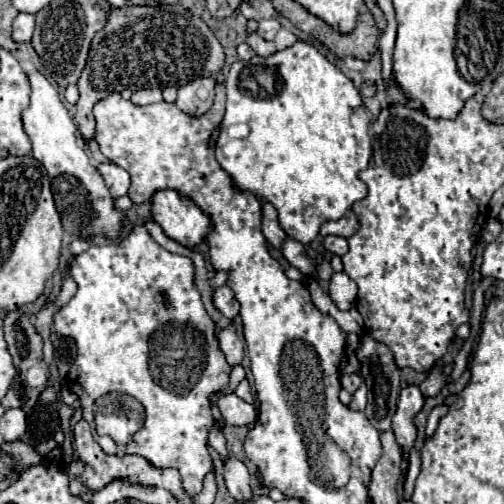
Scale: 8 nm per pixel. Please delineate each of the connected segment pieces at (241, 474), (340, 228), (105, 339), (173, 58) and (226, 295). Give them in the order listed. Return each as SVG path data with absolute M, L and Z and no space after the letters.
M228 456L224 460L224 482L236 500L252 500L250 474L242 460Z
M348 210L340 220L326 222L326 224L320 228L320 234L322 234L322 236L334 234L334 236L350 238L356 230L358 230L358 218L356 218L356 214L354 214L352 210Z
M134 226L132 232L128 234L126 240L122 240L120 244L108 244L108 246L90 246L86 252L74 256L70 262L68 262L68 274L74 278L74 282L78 284L78 290L76 294L70 298L70 302L66 302L56 314L54 314L54 328L58 334L62 336L68 336L76 342L76 348L78 348L78 356L74 360L74 366L70 370L72 374L72 382L68 384L70 390L80 398L80 404L82 404L82 412L84 412L84 420L94 426L94 414L92 414L92 406L96 402L96 398L100 398L102 394L108 394L108 392L120 392L120 394L128 394L128 396L134 396L146 410L146 422L144 426L140 428L140 432L134 434L134 438L128 442L128 444L116 444L112 442L112 438L108 436L98 436L94 432L94 438L96 442L102 446L104 452L108 454L138 454L138 456L144 456L152 466L156 468L176 468L182 476L182 488L188 496L196 496L200 490L202 490L202 480L208 472L212 472L212 456L208 452L208 434L210 434L210 428L214 424L214 418L212 418L212 412L210 412L210 394L214 392L220 392L220 390L226 390L228 388L228 378L230 378L230 366L220 350L220 344L218 344L218 338L216 338L216 330L214 330L214 322L210 320L210 316L206 314L204 310L204 304L200 300L200 294L194 286L194 264L188 256L178 256L178 254L172 254L168 250L164 250L160 244L156 244L152 240L152 236L146 232L144 226Z
M180 4L174 6L156 6L156 8L148 8L148 6L122 6L122 8L110 8L108 12L108 22L102 30L98 30L92 38L90 44L90 52L88 52L88 60L86 66L80 74L78 80L78 92L80 98L76 102L76 126L82 134L82 138L92 138L94 136L94 116L92 116L92 108L94 104L104 98L104 94L110 92L122 92L122 90L142 90L142 88L166 88L168 84L172 84L174 88L182 86L184 82L190 82L196 76L218 76L218 72L224 66L224 50L220 46L220 42L216 40L216 36L210 32L210 28L206 26L206 22L194 14L190 14L186 8L182 8Z
M220 286L214 292L214 304L230 320L240 312L240 302L234 298L234 294L232 294L232 290L228 286Z

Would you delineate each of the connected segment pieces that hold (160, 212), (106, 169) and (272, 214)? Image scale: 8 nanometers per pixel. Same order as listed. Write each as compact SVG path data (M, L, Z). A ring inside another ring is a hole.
M158 190L152 196L152 218L162 226L164 234L182 246L200 244L208 226L212 226L210 218L190 200L178 196L176 190Z
M104 162L104 164L98 164L98 170L100 170L100 174L102 174L102 178L104 178L104 182L106 182L106 186L114 198L128 194L130 174L124 168L120 168L112 162Z
M262 204L262 232L266 236L266 240L270 242L270 246L280 248L282 242L286 240L286 234L278 222L278 214L276 208L272 204Z

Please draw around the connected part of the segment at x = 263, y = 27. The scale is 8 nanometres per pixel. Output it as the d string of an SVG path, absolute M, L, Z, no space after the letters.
M270 18L270 20L260 20L258 22L258 30L256 34L260 34L264 40L274 40L276 32L280 30L280 24L276 18Z

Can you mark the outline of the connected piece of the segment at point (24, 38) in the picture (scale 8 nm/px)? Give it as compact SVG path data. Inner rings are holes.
M18 14L12 26L12 40L14 42L30 42L34 30L34 16L32 14Z

